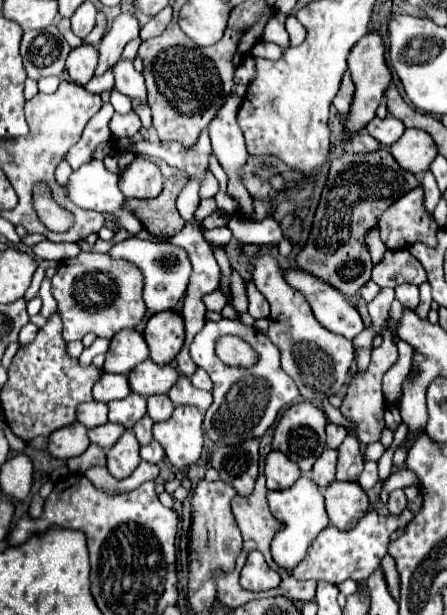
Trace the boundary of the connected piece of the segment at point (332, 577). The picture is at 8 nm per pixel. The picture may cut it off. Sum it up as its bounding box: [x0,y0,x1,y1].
[291,487,421,585]

